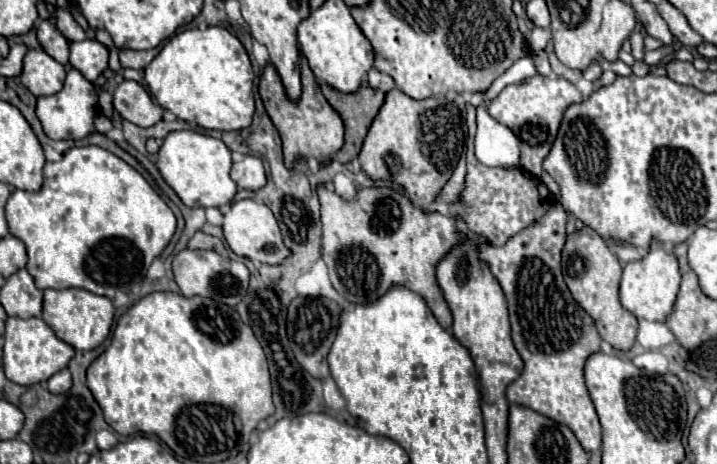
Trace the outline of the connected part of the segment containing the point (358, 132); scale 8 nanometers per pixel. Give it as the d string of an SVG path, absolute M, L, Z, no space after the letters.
M320 82L320 88L324 98L330 102L330 106L344 120L346 142L340 154L342 154L342 164L348 164L358 156L364 138L368 134L368 128L384 104L384 94L378 90L370 90L366 82L354 94L342 94L324 82Z

